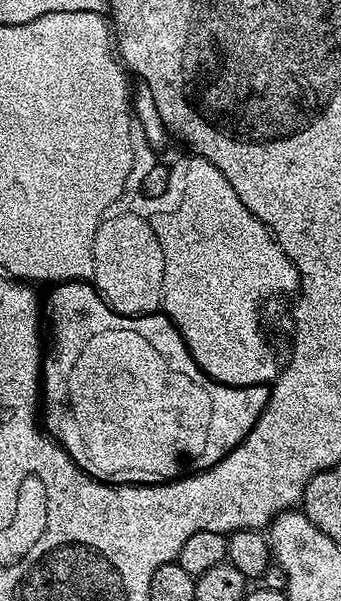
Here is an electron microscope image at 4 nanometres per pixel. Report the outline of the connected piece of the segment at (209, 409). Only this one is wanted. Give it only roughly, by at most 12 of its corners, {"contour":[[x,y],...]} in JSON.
{"contour":[[46,296],[42,424],[105,486],[213,468],[268,405],[163,314]]}

